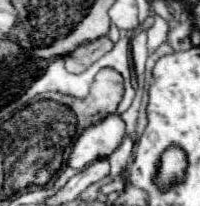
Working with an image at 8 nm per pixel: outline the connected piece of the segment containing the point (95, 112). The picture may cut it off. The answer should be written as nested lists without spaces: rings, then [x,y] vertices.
[[[100,69],[94,79],[90,93],[84,99],[76,99],[70,95],[50,93],[48,99],[54,99],[62,105],[68,105],[78,117],[78,133],[90,125],[100,123],[104,117],[116,113],[116,107],[124,95],[124,79],[116,69]]]

